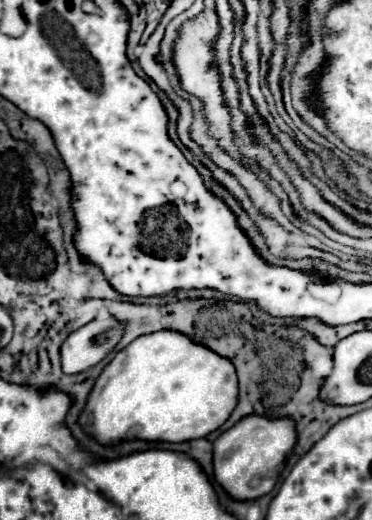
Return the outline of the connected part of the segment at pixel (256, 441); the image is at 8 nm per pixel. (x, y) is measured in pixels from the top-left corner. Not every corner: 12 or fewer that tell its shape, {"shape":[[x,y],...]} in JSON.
{"shape":[[248,415],[214,441],[234,499],[270,493],[296,445],[292,417]]}

